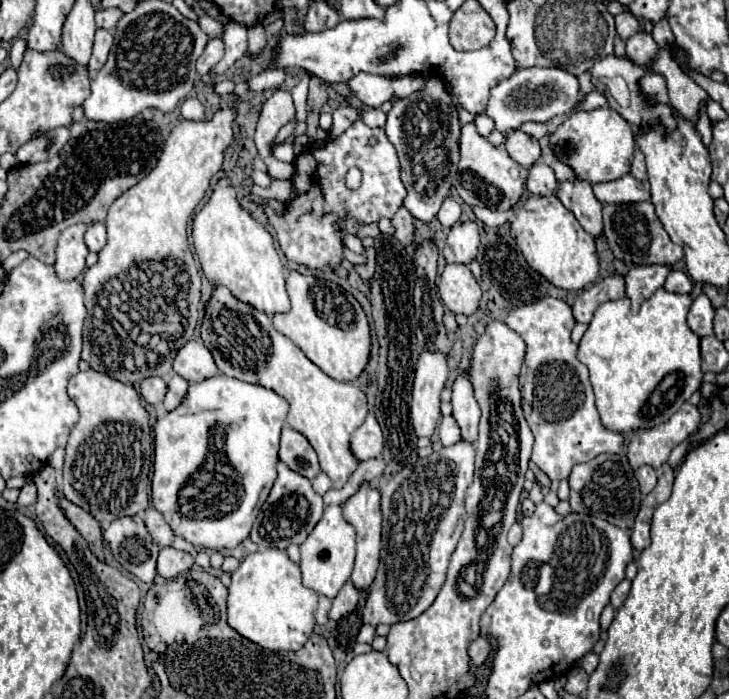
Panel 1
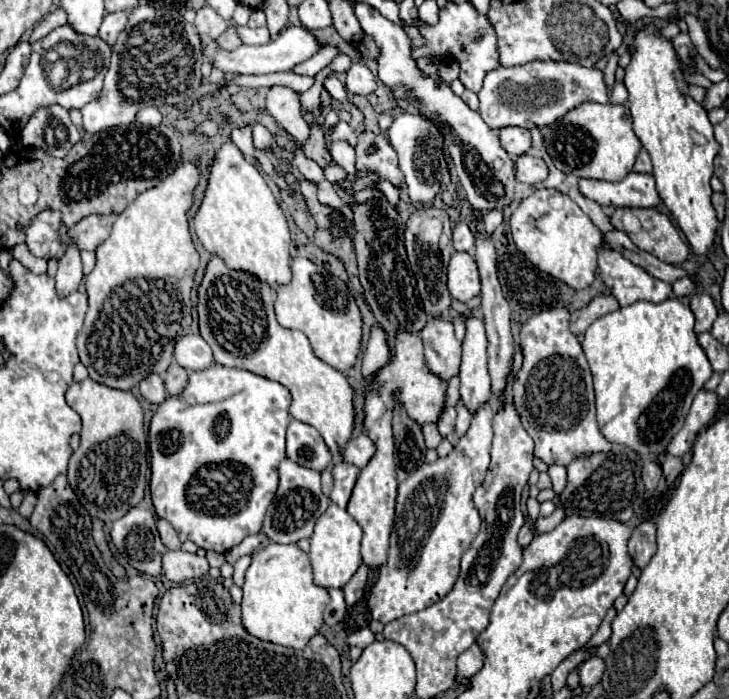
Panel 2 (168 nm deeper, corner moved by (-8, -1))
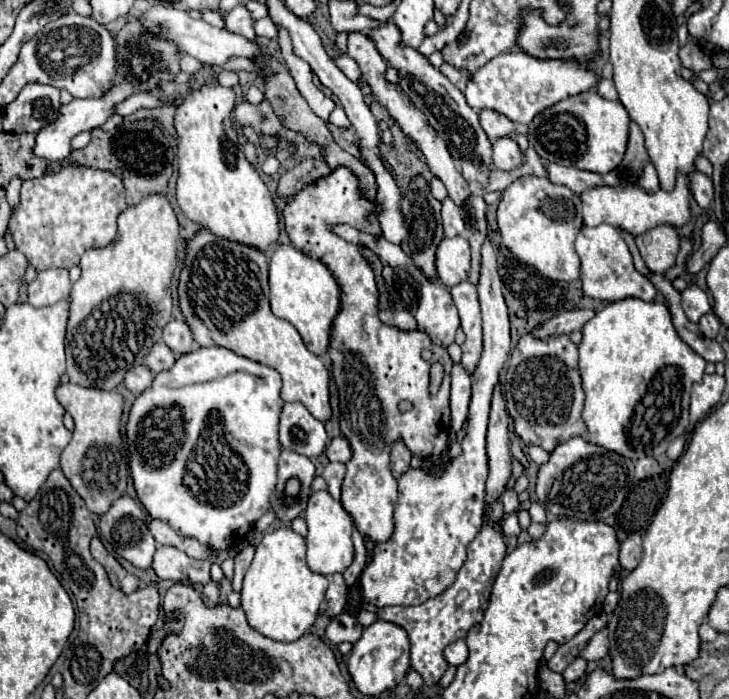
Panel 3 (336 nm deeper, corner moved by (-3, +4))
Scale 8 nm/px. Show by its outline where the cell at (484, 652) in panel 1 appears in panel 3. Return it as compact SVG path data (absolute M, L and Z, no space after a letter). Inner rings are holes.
M459 639L459 641L453 641L453 643L449 643L445 649L443 649L443 657L445 657L445 661L449 663L449 665L455 665L455 667L459 667L463 661L467 661L467 645L465 645L465 641L463 639Z

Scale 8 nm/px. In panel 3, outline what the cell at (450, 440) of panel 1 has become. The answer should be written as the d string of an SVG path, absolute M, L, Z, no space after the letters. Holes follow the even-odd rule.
M455 363L451 371L451 429L459 431L467 421L471 401L471 373Z

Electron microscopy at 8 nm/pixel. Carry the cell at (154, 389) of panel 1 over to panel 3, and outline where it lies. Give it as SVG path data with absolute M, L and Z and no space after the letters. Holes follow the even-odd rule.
M135 365L125 373L125 387L133 393L141 393L143 389L149 389L153 383L153 373L147 369L147 365Z

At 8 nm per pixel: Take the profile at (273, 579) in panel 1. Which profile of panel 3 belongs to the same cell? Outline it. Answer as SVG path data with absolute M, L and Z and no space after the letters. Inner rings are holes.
M291 527L263 535L255 547L253 563L243 579L241 607L253 629L275 641L299 639L317 619L327 591L327 577L313 573L305 561L305 539Z

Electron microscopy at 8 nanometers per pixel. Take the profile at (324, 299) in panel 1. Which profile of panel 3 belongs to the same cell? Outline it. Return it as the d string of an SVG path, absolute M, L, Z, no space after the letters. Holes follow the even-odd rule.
M279 245L271 253L269 261L269 287L273 315L289 321L299 331L311 353L327 353L327 345L331 341L331 321L339 313L339 285L329 269L321 261L297 251L293 245Z

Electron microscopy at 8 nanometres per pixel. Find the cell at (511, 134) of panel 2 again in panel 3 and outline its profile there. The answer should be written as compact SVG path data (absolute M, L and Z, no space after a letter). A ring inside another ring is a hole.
M481 109L479 123L491 141L495 141L495 137L507 137L513 133L513 123L493 109Z

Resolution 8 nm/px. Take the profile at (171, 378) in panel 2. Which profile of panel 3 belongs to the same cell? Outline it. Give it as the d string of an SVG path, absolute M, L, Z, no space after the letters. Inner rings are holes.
M153 343L147 357L145 357L145 365L153 371L153 373L159 373L163 369L169 369L171 365L175 363L175 355L173 351L165 345L165 343Z

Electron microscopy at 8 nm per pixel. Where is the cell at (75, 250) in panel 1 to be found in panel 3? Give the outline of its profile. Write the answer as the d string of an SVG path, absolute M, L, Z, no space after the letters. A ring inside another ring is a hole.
M49 269L37 273L37 277L29 283L27 301L33 307L55 305L61 299L67 299L71 293L71 281L67 269Z

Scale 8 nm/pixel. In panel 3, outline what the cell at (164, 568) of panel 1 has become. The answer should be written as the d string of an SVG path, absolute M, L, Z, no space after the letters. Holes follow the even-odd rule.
M159 547L153 557L153 569L157 577L169 581L181 581L181 583L189 581L207 585L211 581L209 567L211 567L209 561L191 559L175 547Z

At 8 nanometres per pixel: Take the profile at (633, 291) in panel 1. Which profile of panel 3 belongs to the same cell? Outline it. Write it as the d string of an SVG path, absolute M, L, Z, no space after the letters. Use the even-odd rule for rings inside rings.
M601 223L597 227L583 227L577 235L575 249L581 259L581 283L583 283L581 289L587 297L607 301L607 303L621 301L627 297L653 301L653 297L657 293L655 287L651 285L651 281L645 275L641 275L635 269L633 257L615 227L611 227L607 223Z

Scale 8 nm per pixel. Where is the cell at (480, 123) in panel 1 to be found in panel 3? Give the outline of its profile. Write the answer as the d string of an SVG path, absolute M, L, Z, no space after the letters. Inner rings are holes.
M443 63L441 67L439 67L439 71L443 71L445 73L445 77L449 77L449 81L459 89L459 91L465 91L465 83L467 83L467 75L463 75L463 73L459 73L455 67L449 67L447 63Z

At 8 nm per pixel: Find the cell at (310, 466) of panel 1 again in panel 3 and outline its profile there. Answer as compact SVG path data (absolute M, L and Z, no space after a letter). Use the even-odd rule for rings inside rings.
M285 403L279 423L279 441L285 449L317 457L327 447L327 433L319 419L315 419L303 403Z

